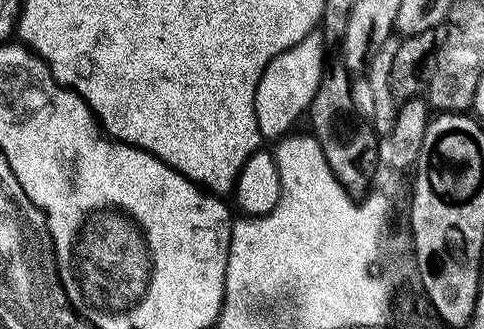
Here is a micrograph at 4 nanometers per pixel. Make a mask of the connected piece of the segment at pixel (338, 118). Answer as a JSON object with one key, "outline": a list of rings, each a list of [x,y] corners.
{"outline":[[[337,66],[331,69],[330,75],[329,71],[323,74],[322,82],[310,98],[309,130],[320,149],[324,149],[324,157],[334,176],[342,182],[347,191],[358,193],[365,185],[370,170],[376,167],[376,135],[369,122],[362,123],[357,109],[354,108],[356,95],[352,89],[350,92],[351,76],[345,66]]]}

